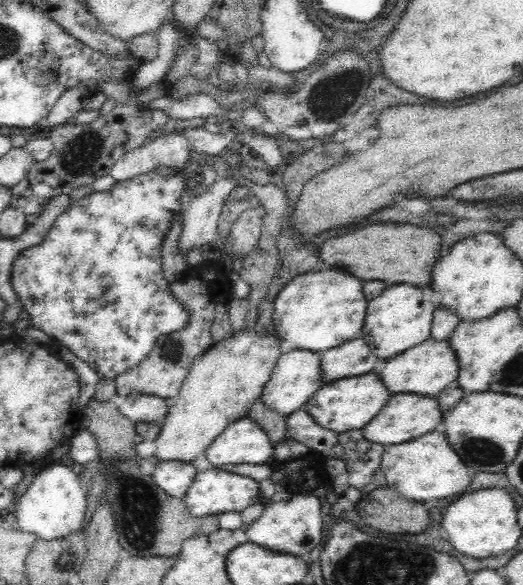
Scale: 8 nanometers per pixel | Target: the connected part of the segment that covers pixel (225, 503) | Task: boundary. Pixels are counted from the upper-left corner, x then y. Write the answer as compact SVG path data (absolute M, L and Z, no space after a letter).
M215 467L196 473L192 485L184 495L184 500L187 510L194 517L206 517L228 511L240 512L254 503L264 501L261 498L259 481L246 475L228 473Z

